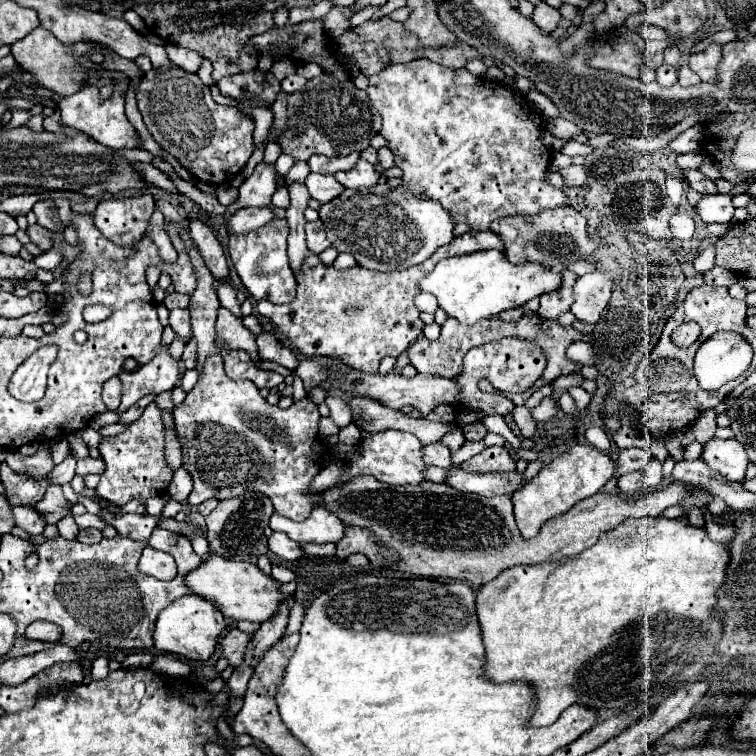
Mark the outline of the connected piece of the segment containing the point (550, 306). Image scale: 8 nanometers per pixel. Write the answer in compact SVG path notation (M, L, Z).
M562 270L562 288L560 292L550 292L550 294L544 294L540 296L540 310L538 314L542 318L558 318L560 314L568 312L570 306L572 306L572 286L576 282L576 274L572 274L570 270Z

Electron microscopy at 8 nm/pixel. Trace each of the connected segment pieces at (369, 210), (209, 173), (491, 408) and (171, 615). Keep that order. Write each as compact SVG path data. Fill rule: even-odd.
M386 184L358 190L346 188L338 198L324 204L318 214L338 252L350 252L360 266L380 272L410 268L412 264L424 262L440 246L454 240L456 226L456 220L440 202L428 196L416 196L408 188L388 188Z
M172 68L168 72L150 70L140 80L136 100L154 140L200 182L212 186L230 182L242 172L255 150L254 122L232 106L216 104L210 96L210 88L202 84L198 74L184 72L182 68Z
M518 336L502 338L498 342L490 342L490 344L472 348L464 356L464 370L456 378L456 382L462 388L462 406L464 408L482 410L486 414L500 414L500 416L504 416L504 414L512 412L512 408L514 408L512 400L508 400L504 396L496 396L496 394L484 394L478 388L478 382L482 378L486 378L500 390L508 390L512 394L522 394L524 390L534 386L534 382L542 376L544 368L546 368L546 354L544 354L544 350L536 342L530 342L526 338L518 338Z
M196 594L182 596L180 600L172 602L168 608L164 608L158 614L156 630L154 630L154 646L162 652L178 654L194 662L206 662L216 652L218 640L222 632L226 630L226 620L220 610L214 608L212 602L206 598L200 598Z

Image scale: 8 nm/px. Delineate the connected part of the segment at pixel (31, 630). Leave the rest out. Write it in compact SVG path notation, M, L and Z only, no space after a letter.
M36 622L36 624L28 626L26 638L44 640L44 642L56 642L56 640L60 640L60 630L54 624L48 624L48 622Z

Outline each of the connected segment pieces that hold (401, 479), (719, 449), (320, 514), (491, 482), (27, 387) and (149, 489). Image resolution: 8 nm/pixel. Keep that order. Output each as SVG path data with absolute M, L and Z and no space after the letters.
M384 430L384 432L370 434L368 438L362 438L358 458L346 460L342 466L344 466L344 474L338 486L344 486L346 482L362 474L374 476L378 482L386 482L386 484L420 484L426 480L424 476L426 462L422 458L420 440L414 434L400 432L400 430Z
M712 438L704 444L704 450L700 458L718 474L722 474L726 480L742 482L748 466L748 456L744 446L740 446L736 440L720 440Z
M314 508L310 518L304 522L292 522L278 512L270 518L270 528L284 532L294 542L336 542L344 534L344 524L326 508Z
M460 468L448 470L448 484L462 492L480 496L510 496L524 484L524 474L514 472L490 472L490 474L470 474Z
M44 346L36 350L12 374L8 384L9 393L22 402L34 402L42 398L45 394L48 368L52 364L52 358L56 358L56 346Z
M156 402L148 404L140 420L130 424L124 432L102 438L98 450L106 462L106 472L100 476L96 492L106 502L114 506L124 506L130 500L138 500L144 504L152 496L166 494L166 488L172 480L172 470L166 466L164 460L164 424L162 410L156 406Z

